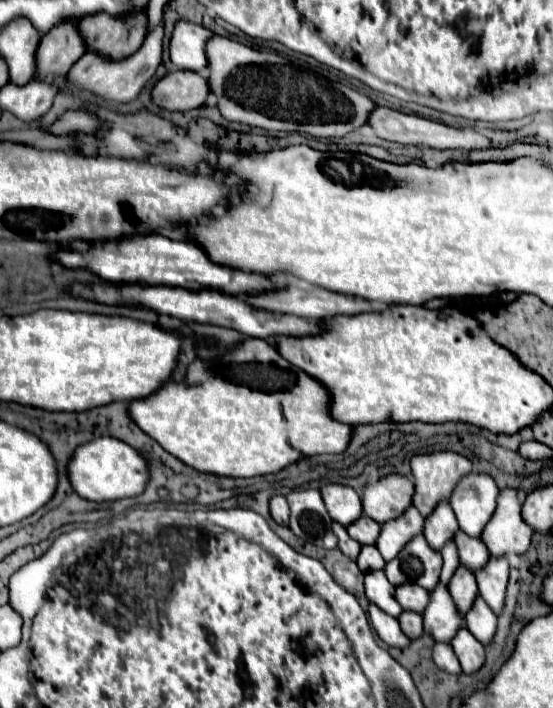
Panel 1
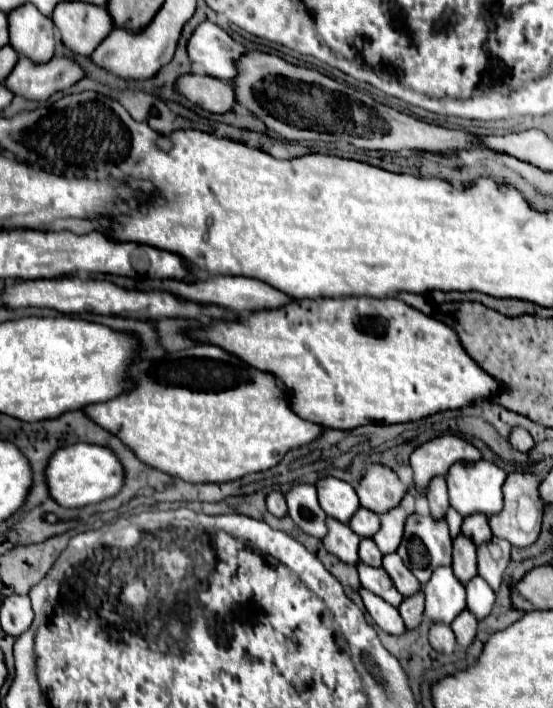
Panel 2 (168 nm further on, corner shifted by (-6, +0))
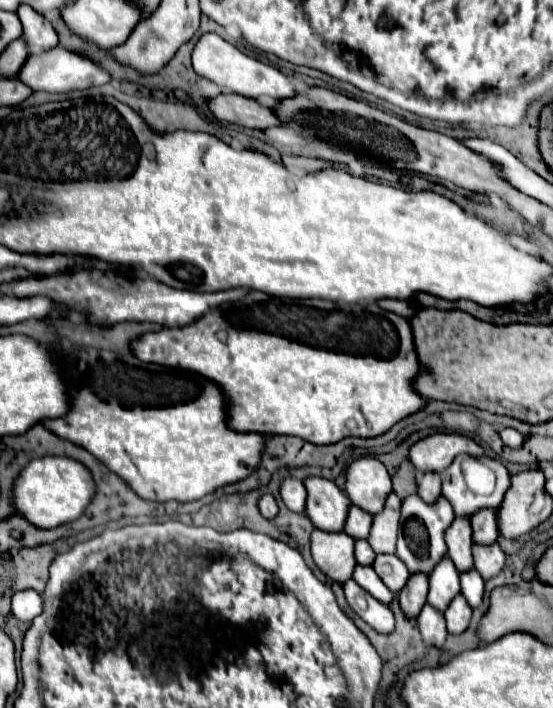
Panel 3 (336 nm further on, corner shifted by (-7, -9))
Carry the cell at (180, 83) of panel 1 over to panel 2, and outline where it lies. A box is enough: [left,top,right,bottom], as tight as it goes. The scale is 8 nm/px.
[175,75,233,113]

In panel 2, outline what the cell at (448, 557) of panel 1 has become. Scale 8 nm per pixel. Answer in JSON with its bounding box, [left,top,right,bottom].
[447,509,463,539]

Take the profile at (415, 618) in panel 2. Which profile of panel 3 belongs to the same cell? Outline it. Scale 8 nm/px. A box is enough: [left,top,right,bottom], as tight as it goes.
[400,574,428,618]

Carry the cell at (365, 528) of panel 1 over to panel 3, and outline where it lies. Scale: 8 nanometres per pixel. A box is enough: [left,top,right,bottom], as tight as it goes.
[344,504,372,538]

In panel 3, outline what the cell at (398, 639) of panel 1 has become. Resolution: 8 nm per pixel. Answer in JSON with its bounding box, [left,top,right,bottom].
[342,580,394,634]

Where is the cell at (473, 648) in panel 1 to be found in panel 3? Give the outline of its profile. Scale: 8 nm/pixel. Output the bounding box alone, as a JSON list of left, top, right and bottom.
[444,594,472,634]

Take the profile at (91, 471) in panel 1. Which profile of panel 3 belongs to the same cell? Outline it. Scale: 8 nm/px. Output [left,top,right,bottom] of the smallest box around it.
[12,456,92,528]

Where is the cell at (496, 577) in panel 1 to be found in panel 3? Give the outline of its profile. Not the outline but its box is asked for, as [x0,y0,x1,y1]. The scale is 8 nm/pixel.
[472,542,506,580]

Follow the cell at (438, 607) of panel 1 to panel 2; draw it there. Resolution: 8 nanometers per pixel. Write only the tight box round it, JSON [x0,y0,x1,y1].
[423,567,465,625]

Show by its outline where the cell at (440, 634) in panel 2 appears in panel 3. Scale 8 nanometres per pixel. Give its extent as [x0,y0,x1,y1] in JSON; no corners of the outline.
[416,602,448,648]

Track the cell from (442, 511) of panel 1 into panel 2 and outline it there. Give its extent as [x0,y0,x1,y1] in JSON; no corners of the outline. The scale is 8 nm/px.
[427,477,449,519]

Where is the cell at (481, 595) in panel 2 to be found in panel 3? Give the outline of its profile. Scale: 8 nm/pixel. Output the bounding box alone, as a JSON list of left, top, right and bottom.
[460,570,484,606]

